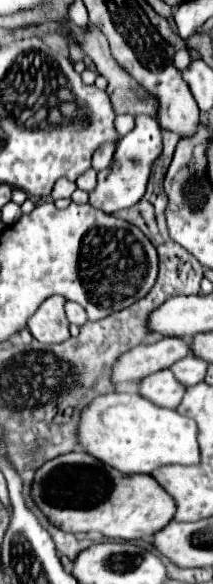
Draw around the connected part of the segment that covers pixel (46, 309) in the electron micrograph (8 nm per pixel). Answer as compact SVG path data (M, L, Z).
M51 296L47 298L39 310L29 318L27 328L35 340L43 344L59 344L69 338L69 322L65 316L65 298Z

